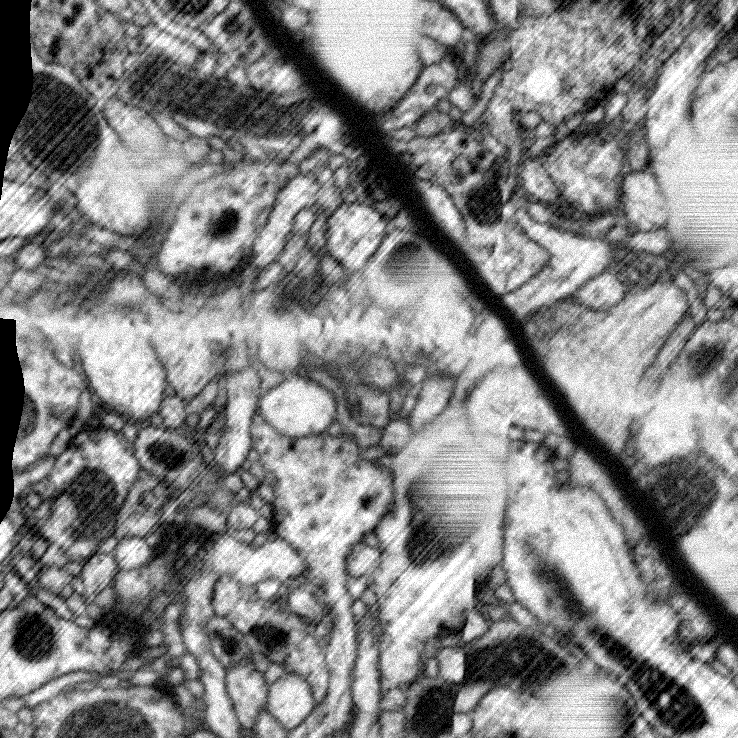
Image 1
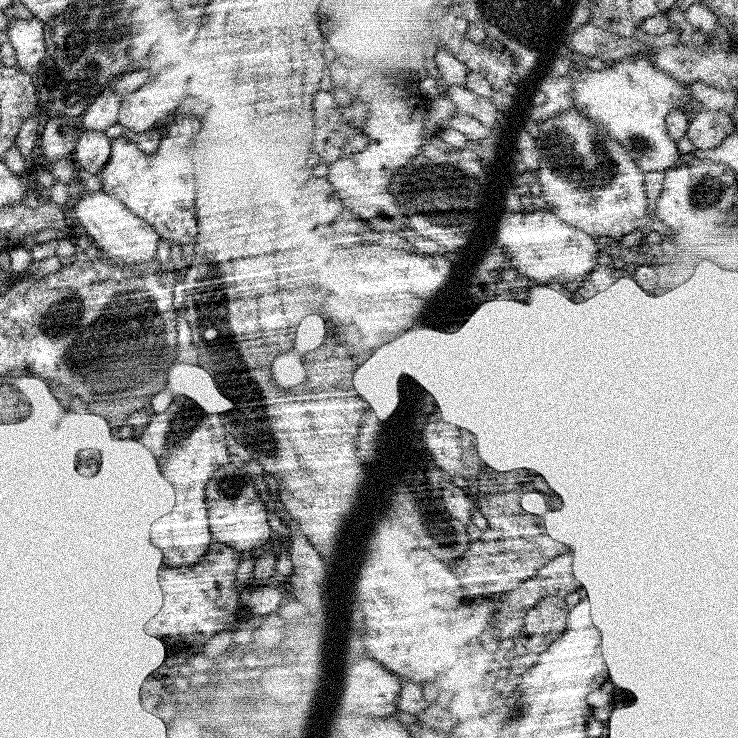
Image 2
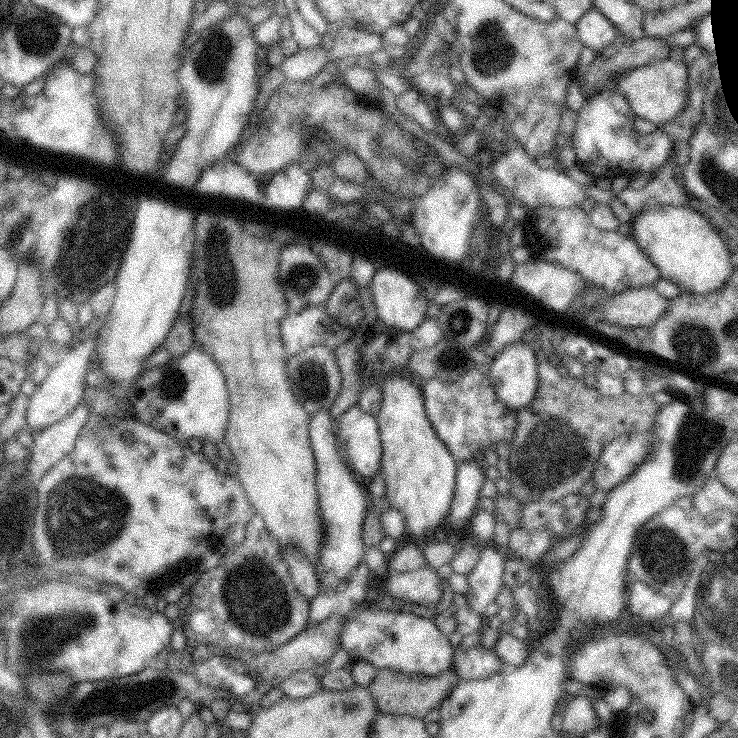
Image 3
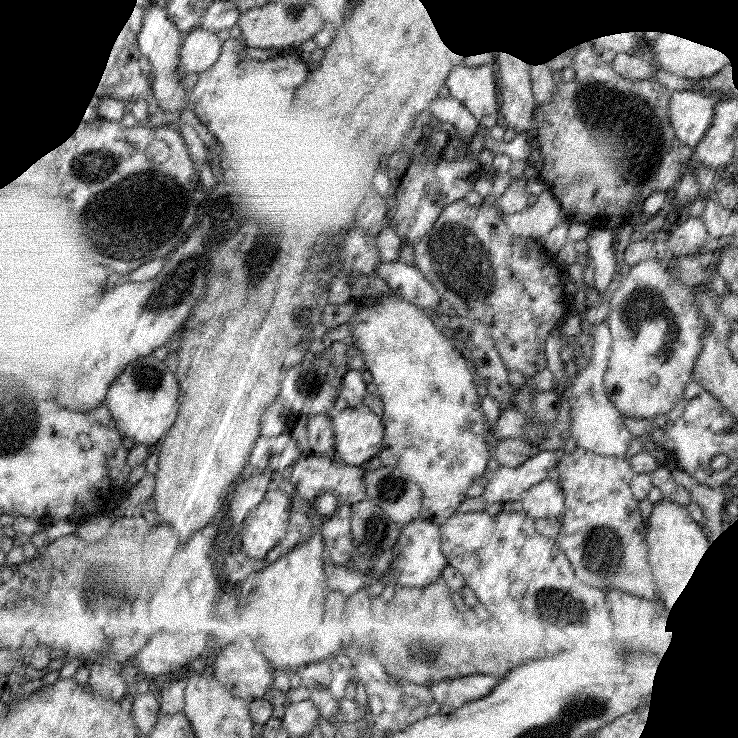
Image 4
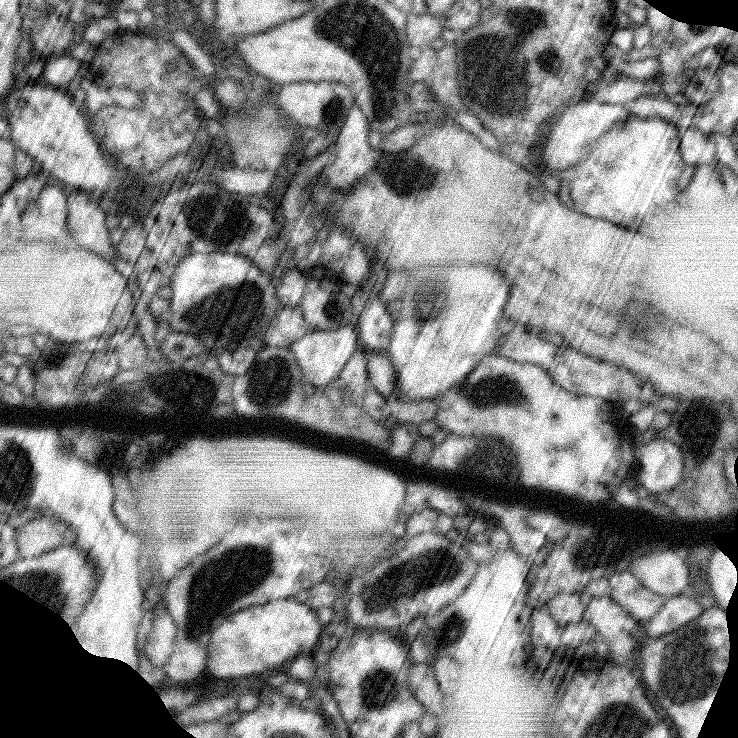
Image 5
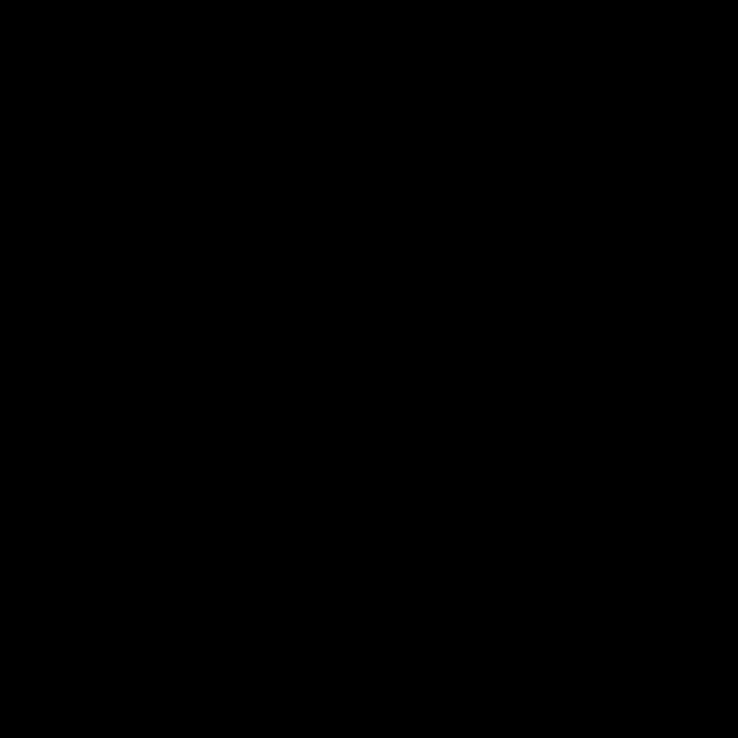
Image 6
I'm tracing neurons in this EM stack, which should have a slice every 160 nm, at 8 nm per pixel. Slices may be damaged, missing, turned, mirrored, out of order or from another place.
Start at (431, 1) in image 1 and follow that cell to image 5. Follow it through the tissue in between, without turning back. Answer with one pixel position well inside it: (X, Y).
(45, 219)

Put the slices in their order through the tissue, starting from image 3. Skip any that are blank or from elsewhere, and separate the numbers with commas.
3, 4, 2, 5, 1

